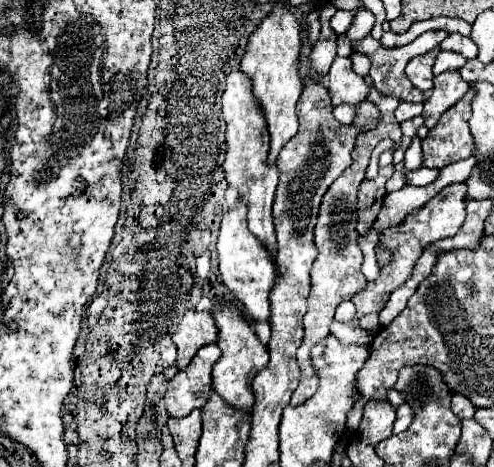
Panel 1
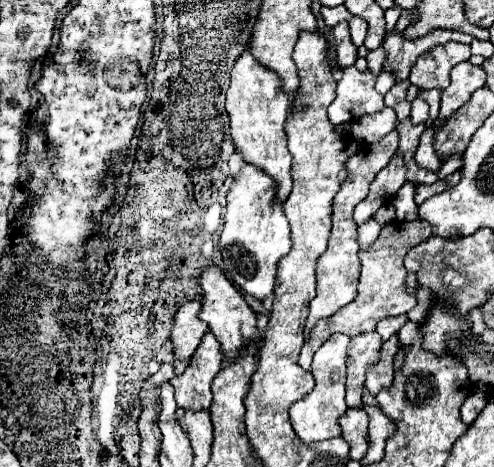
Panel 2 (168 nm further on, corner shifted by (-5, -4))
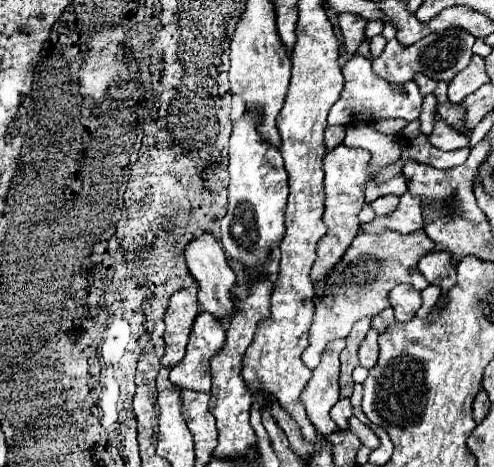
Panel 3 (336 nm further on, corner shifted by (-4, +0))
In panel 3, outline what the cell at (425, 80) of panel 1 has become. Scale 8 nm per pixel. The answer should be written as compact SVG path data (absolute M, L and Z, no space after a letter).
M449 28L447 32L425 36L423 40L415 42L411 48L403 48L397 40L389 40L383 54L377 58L371 58L373 72L385 78L387 82L399 82L399 84L413 80L415 74L425 74L433 80L449 82L459 70L463 70L469 64L473 56L472 47L475 41L476 38L473 35L457 28Z

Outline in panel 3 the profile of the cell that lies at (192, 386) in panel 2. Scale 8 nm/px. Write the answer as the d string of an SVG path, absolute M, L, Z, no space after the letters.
M201 312L193 324L185 358L171 368L169 380L181 390L209 392L209 362L225 344L225 330L209 312Z

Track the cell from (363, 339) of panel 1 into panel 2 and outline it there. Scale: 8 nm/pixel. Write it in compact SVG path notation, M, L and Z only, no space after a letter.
M414 220L414 222L392 222L382 226L378 240L368 248L360 250L360 262L362 262L362 272L360 272L360 284L358 284L358 296L344 306L340 312L336 312L330 318L324 318L314 324L310 338L306 340L298 364L304 370L310 370L312 356L318 348L326 342L332 334L342 332L346 336L358 336L362 332L372 332L376 324L382 318L388 316L400 316L406 314L416 306L416 292L408 292L406 286L406 268L404 268L404 256L408 254L410 248L416 244L428 240L432 236L432 228L424 220Z

